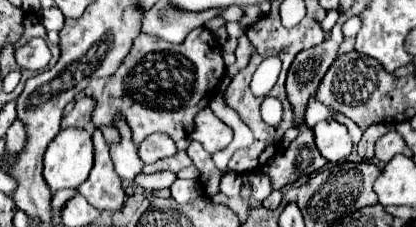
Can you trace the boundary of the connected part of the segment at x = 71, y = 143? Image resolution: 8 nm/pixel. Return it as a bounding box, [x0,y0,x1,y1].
[44,129,92,191]

